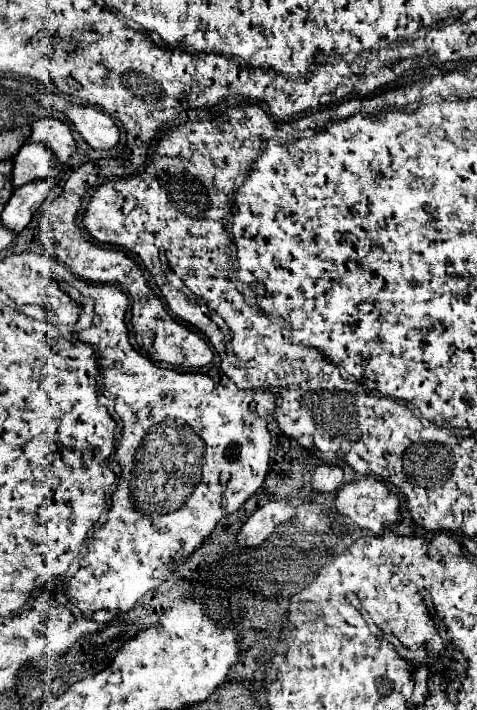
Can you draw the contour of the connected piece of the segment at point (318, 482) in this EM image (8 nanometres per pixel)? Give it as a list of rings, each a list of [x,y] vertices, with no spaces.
[[[321,464],[315,468],[311,478],[311,488],[317,492],[337,492],[343,484],[343,470],[339,466],[327,466]]]

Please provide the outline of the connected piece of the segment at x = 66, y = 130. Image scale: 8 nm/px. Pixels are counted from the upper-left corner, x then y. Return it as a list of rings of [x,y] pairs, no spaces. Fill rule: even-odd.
[[[43,118],[31,124],[29,142],[45,144],[59,162],[65,162],[75,152],[71,128],[57,118]]]

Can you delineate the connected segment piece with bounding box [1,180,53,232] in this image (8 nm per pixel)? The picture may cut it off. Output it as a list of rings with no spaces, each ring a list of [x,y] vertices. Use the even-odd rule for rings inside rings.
[[[35,180],[21,188],[17,188],[11,196],[11,200],[5,204],[1,222],[11,232],[21,232],[33,218],[33,212],[41,206],[45,200],[53,180]]]

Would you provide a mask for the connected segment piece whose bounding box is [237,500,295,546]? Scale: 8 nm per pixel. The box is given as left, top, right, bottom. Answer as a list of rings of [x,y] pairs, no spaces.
[[[285,500],[269,502],[263,508],[259,508],[249,520],[243,524],[243,528],[237,532],[239,546],[259,546],[281,522],[295,516],[295,508],[289,506]]]

